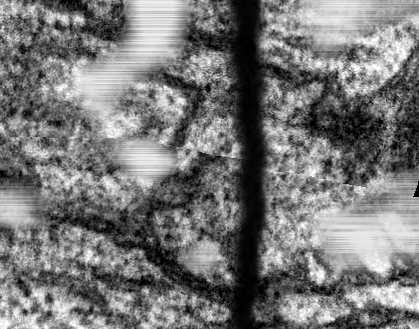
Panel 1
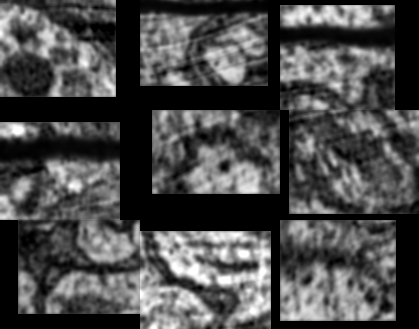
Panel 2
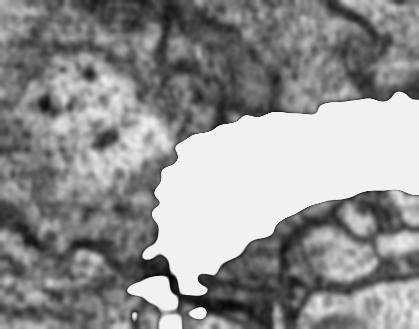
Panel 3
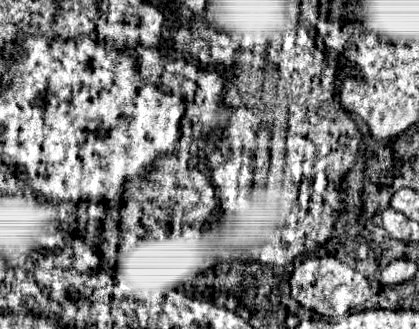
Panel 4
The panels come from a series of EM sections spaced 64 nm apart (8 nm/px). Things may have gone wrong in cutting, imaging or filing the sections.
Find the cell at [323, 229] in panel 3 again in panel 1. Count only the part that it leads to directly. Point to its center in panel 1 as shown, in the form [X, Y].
[301, 307]

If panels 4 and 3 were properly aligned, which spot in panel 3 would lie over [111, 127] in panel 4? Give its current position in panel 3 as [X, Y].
[116, 131]

